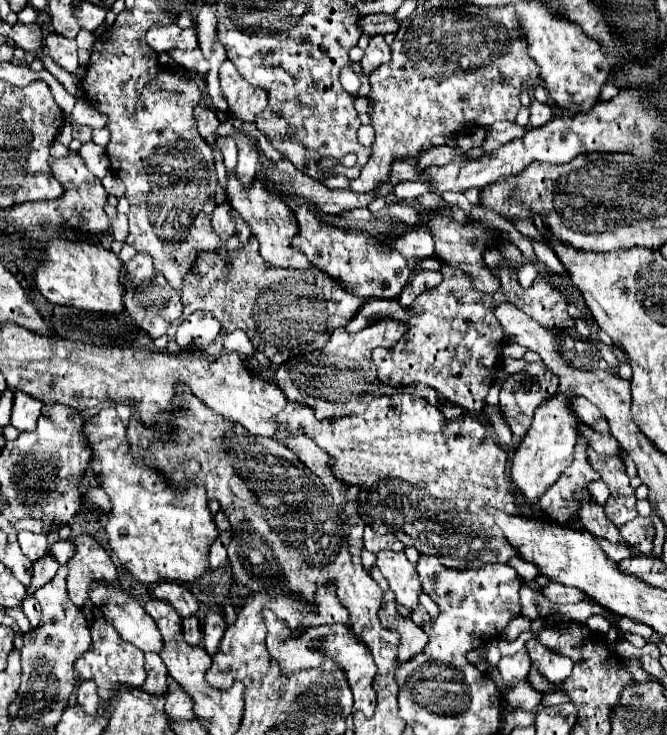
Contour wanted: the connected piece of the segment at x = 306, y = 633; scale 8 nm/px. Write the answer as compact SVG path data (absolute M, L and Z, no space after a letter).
M264 611L264 619L266 619L267 628L266 647L269 653L272 653L282 663L282 669L286 673L300 671L300 669L312 669L312 667L318 667L326 655L334 657L342 665L348 677L350 689L354 693L354 709L362 711L366 717L374 715L376 691L372 687L372 681L376 675L376 665L372 661L368 647L362 641L358 641L358 637L346 625L322 625L322 627L308 627L308 629L292 631L288 629L288 625L284 625L284 621L276 619L272 611Z

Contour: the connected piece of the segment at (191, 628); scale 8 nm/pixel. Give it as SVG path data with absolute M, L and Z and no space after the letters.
M198 617L182 619L182 633L184 633L184 639L190 645L200 645L200 641L202 641L202 627L200 627Z

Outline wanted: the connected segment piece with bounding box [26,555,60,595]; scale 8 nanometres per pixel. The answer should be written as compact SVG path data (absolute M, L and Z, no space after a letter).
M44 555L40 561L34 563L34 571L32 571L32 583L28 585L28 595L32 595L34 591L38 591L40 587L44 587L58 571L58 563L50 557L50 555Z

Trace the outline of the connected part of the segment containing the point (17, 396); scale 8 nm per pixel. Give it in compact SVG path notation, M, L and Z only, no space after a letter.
M14 393L14 409L12 409L12 425L18 431L36 429L36 421L40 417L42 403L26 393Z

